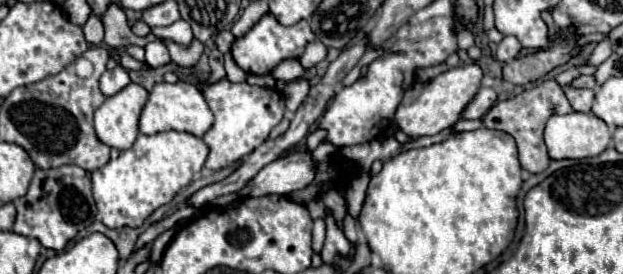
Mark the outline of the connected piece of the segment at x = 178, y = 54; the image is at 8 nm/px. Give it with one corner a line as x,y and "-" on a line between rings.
196,39
190,43
190,49
182,49
182,45
172,43
172,41
164,41
164,43
166,43
168,51
170,51
172,61
178,67
192,67
192,65
196,65
200,55
202,55
202,49
204,49
204,45
200,41
196,41

